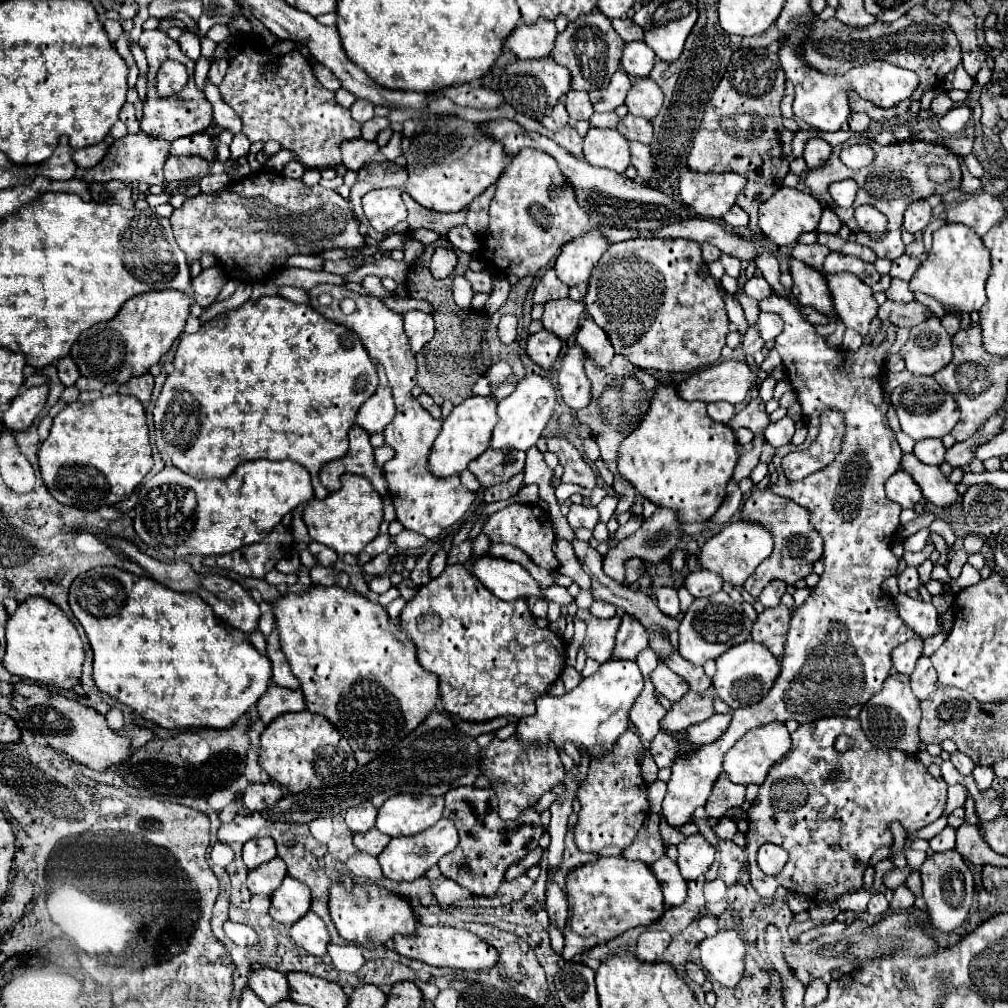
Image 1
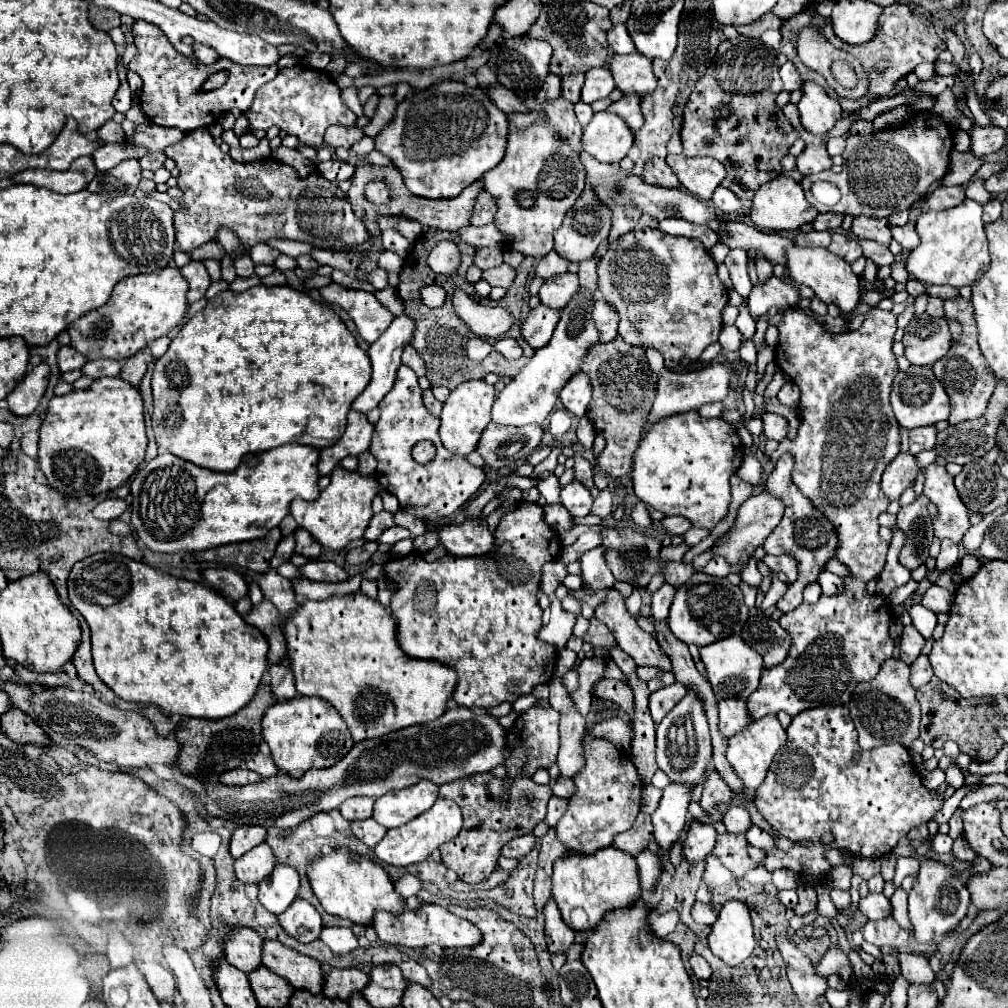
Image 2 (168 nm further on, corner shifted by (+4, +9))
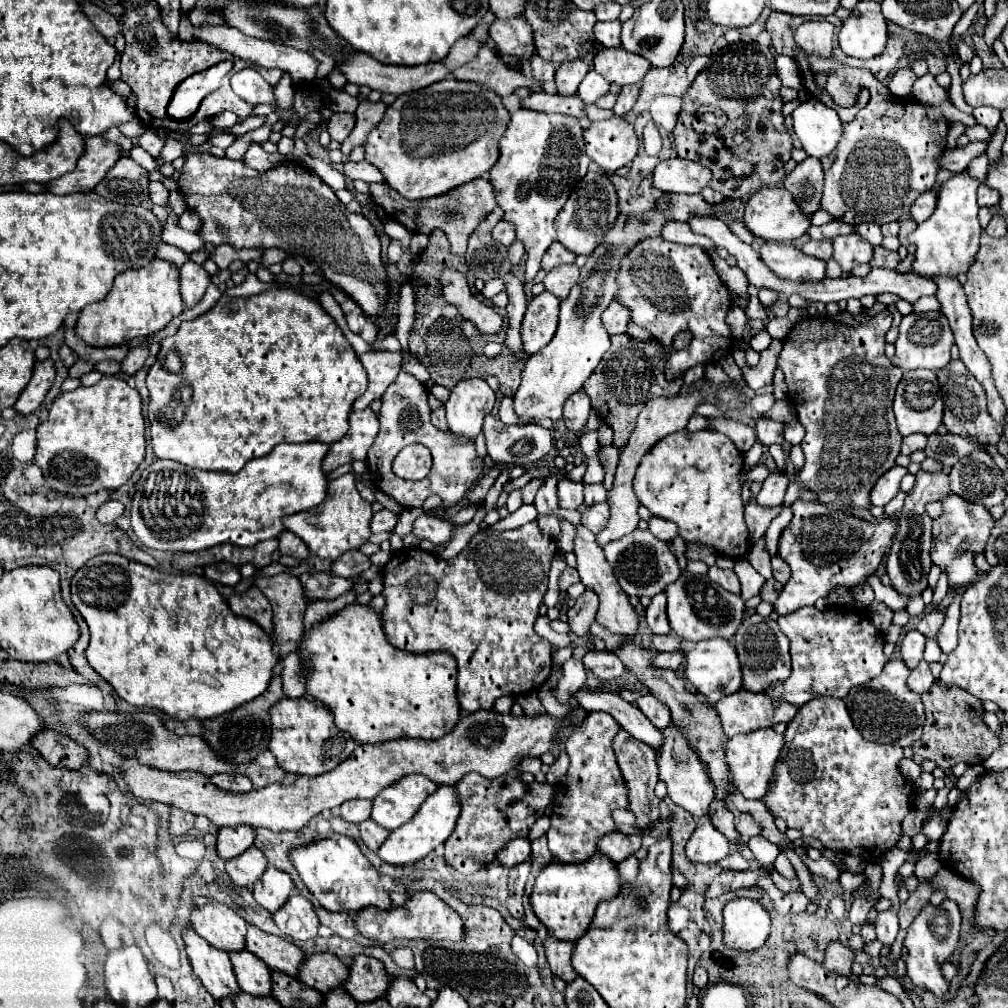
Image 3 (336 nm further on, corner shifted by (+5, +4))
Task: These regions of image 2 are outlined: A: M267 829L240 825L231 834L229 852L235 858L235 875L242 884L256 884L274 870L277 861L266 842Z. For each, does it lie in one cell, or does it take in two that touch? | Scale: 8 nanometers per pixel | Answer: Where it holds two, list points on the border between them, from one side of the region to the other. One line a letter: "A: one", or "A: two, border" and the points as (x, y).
A: two, border (263, 842), (255, 845), (235, 859)

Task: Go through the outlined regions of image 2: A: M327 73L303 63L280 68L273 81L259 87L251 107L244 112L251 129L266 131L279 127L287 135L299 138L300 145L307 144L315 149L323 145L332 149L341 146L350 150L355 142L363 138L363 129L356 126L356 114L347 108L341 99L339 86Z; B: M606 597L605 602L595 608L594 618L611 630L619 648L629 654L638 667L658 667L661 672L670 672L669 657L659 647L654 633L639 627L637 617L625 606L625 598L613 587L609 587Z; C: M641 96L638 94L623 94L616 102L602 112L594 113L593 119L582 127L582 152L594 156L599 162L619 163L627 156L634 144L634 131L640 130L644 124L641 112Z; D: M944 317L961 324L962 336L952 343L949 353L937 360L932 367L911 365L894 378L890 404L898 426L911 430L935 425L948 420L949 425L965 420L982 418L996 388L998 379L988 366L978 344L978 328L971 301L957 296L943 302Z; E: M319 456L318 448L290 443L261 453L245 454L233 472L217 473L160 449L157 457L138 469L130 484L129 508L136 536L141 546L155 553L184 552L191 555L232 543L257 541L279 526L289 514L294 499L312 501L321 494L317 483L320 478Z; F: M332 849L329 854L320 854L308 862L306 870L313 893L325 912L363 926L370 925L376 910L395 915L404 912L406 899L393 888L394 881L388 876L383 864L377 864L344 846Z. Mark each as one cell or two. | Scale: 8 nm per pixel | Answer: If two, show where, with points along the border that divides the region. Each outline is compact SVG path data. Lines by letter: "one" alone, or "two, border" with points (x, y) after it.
A: two, border (355, 125), (330, 125), (323, 134), (324, 144)
B: one
C: two, border (607, 110), (616, 113), (633, 131)
D: two, border (932, 367), (934, 376), (943, 386), (948, 397), (948, 419)
E: one
F: one

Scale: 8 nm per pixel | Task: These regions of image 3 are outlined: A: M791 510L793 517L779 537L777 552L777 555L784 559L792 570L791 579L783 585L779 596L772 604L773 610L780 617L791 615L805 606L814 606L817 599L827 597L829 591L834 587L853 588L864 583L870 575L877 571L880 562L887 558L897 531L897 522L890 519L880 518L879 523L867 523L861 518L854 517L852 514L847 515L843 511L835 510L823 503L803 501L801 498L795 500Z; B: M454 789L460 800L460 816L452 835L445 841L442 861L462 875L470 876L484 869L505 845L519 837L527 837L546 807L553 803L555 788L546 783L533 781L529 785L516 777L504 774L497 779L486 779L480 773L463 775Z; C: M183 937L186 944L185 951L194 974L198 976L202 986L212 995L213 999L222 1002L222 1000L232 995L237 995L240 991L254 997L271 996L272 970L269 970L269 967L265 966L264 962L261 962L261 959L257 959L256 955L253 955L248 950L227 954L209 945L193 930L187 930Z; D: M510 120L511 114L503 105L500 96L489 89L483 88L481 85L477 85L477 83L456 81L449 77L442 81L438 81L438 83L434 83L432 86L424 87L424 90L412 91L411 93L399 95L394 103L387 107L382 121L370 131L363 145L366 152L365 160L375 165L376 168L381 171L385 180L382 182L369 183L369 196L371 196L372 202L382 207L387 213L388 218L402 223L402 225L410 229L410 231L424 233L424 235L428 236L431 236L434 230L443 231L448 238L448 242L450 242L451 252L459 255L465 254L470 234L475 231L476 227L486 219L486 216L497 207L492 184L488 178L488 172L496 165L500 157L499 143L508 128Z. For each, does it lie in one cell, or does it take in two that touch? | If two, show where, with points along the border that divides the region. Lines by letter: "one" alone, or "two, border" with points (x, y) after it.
A: one
B: one
C: two, border (229, 954), (232, 970), (237, 985), (241, 990)
D: two, border (487, 175), (464, 182), (443, 194), (418, 199), (404, 196), (385, 181)

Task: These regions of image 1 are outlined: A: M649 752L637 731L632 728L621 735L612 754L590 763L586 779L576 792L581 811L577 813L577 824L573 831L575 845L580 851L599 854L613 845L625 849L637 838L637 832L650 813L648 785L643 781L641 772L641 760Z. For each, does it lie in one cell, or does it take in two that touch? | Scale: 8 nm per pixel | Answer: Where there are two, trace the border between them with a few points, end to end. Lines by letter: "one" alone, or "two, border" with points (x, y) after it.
A: one

